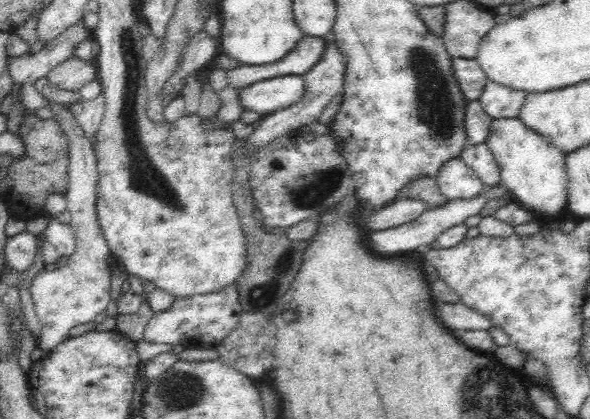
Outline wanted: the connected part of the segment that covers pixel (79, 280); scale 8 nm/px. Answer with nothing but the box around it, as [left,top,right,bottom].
[28,102,111,354]

